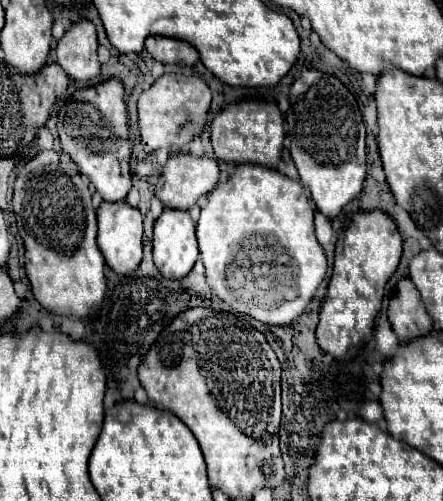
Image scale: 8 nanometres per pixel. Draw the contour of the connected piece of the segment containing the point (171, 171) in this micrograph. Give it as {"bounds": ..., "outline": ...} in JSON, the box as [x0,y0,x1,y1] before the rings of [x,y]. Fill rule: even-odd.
{"bounds":[155,153,219,209],"outline":[[[177,153],[171,155],[163,167],[163,173],[157,181],[155,195],[165,203],[169,209],[191,209],[201,195],[207,195],[219,181],[219,165],[211,157],[195,157],[191,153]]]}

